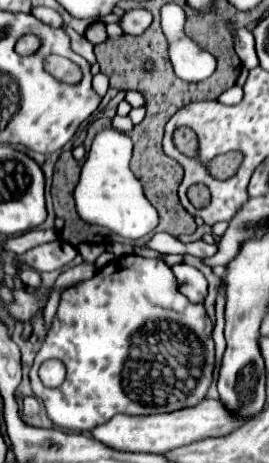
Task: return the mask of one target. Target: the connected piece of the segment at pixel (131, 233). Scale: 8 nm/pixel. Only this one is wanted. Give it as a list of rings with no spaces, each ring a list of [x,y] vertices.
[[[114,128],[98,132],[82,166],[74,200],[82,220],[104,226],[112,232],[124,232],[126,238],[140,238],[150,234],[150,230],[158,226],[158,212],[150,206],[148,198],[144,196],[140,180],[128,168],[130,158],[132,158],[130,136]]]

